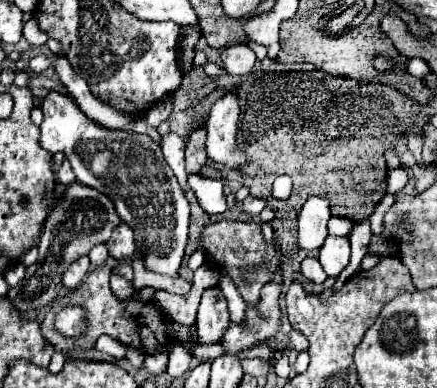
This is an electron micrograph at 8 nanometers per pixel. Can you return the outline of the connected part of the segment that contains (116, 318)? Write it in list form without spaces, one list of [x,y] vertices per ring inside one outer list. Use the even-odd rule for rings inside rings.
[[[100,266],[100,268],[94,268],[86,280],[82,280],[82,284],[78,288],[74,288],[68,296],[60,298],[48,312],[46,312],[46,318],[44,318],[44,324],[42,324],[42,336],[44,340],[48,340],[56,350],[60,352],[66,352],[70,348],[90,348],[94,346],[94,342],[98,340],[98,336],[102,334],[108,334],[112,336],[114,340],[126,344],[126,346],[132,346],[132,348],[138,348],[142,352],[154,352],[158,350],[166,340],[168,340],[168,332],[166,332],[166,322],[162,318],[162,310],[158,310],[152,302],[142,302],[140,298],[132,296],[130,300],[118,300],[112,290],[110,290],[110,268],[108,266]],[[68,304],[78,304],[84,314],[86,314],[86,332],[82,336],[76,336],[76,338],[68,338],[68,336],[62,336],[56,326],[54,326],[54,318],[60,310],[64,310]]]

